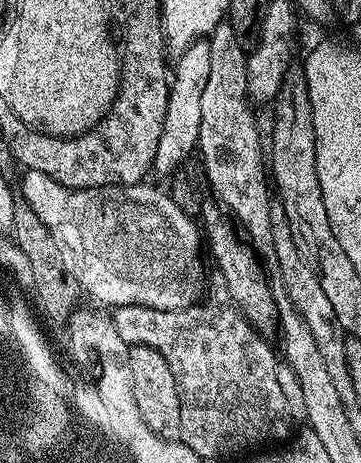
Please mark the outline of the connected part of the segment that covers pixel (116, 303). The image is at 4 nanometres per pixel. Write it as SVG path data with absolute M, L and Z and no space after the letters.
M24 170L22 174L22 202L30 207L33 213L37 213L39 220L50 229L51 234L61 244L62 250L66 254L68 251L75 258L75 267L79 270L77 283L84 296L92 295L93 298L101 303L111 303L110 306L112 308L128 307L131 303L136 303L142 307L152 307L155 311L177 311L186 308L196 298L196 296L194 297L195 290L199 287L199 235L201 239L201 227L192 216L187 215L178 207L175 200L166 190L163 190L164 192L158 191L157 188L150 187L150 182L147 181L130 183L128 187L90 187L89 189L76 189L75 187L66 187L57 181L53 181L53 177L49 177L40 171Z

